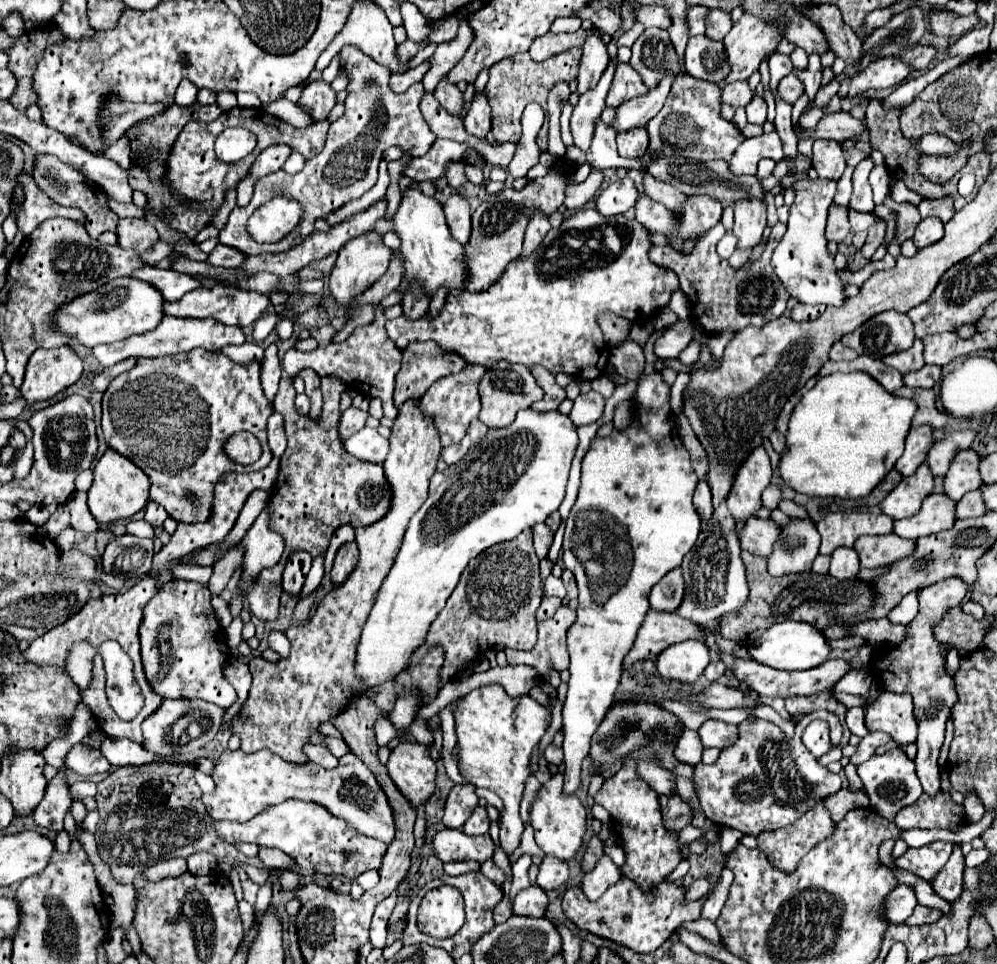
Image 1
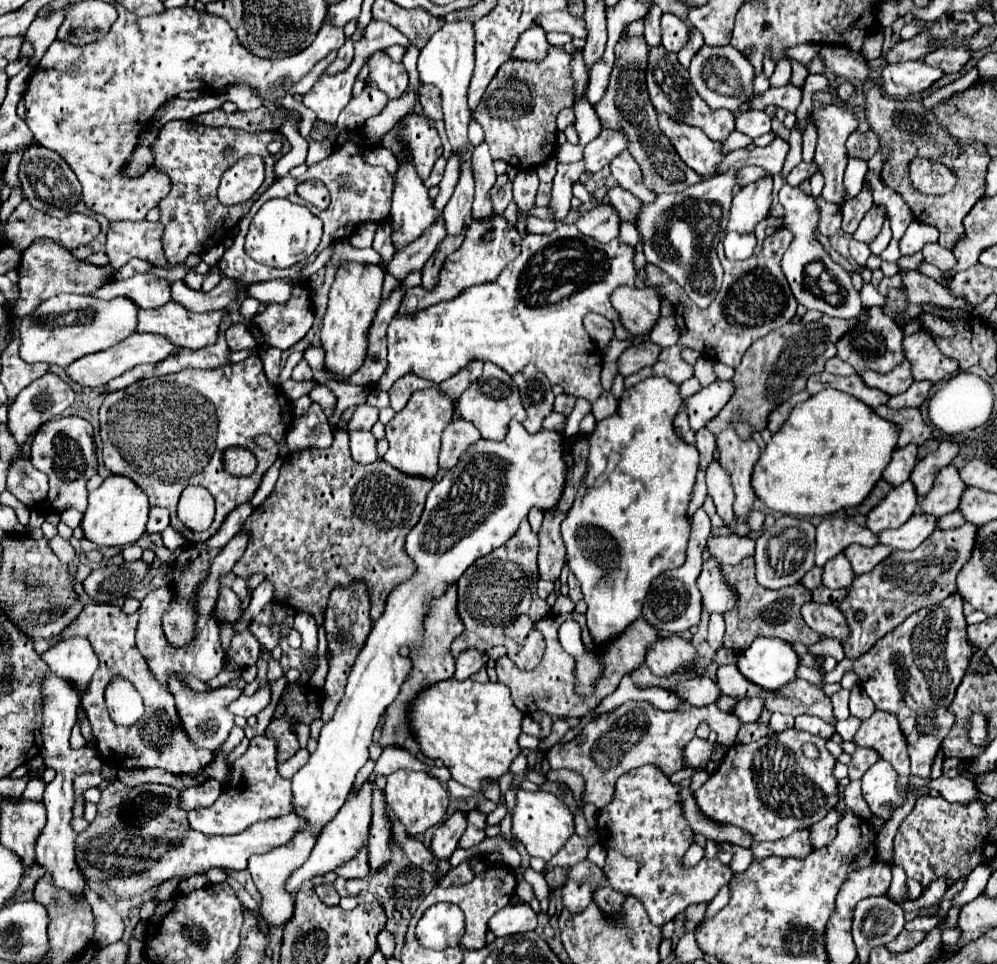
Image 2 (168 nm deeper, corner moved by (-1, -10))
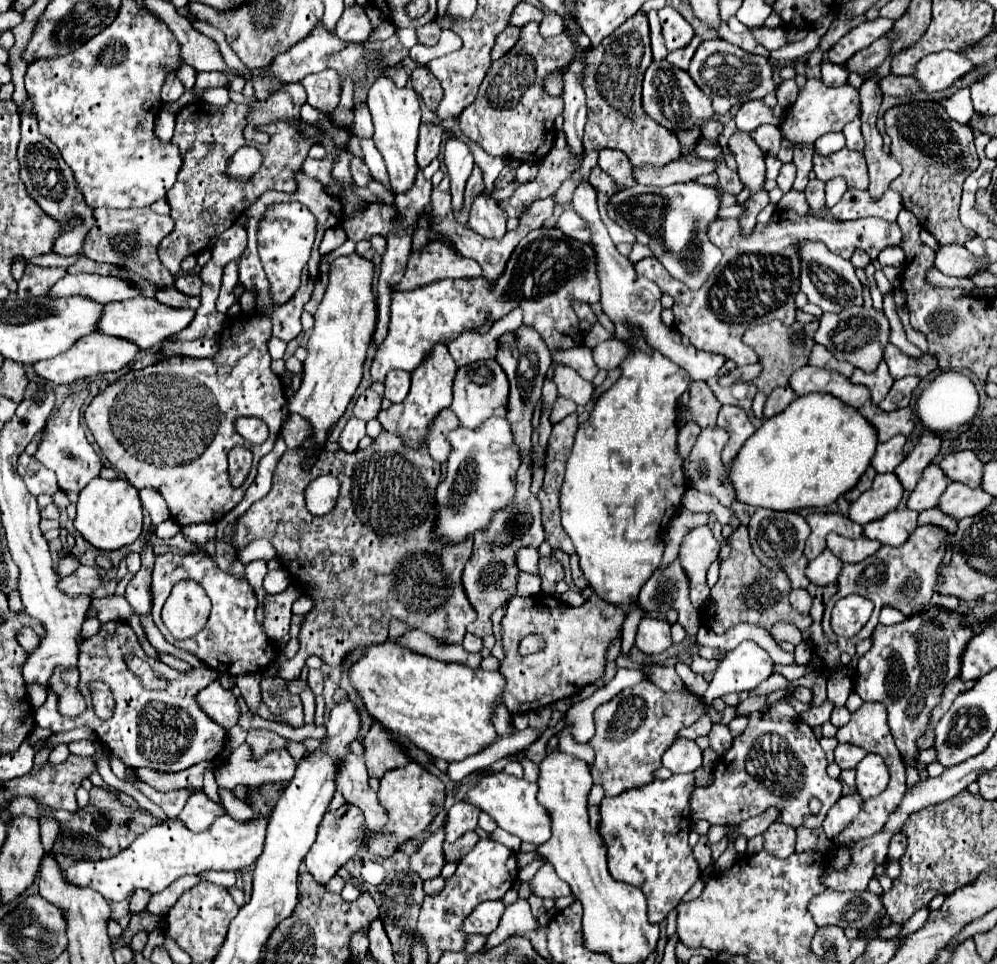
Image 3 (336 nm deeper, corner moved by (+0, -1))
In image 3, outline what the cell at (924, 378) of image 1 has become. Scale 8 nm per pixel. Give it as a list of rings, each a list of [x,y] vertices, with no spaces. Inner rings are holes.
[[[905,376],[905,378],[901,378],[901,380],[895,380],[893,388],[891,388],[889,394],[885,396],[885,400],[879,404],[879,408],[891,412],[891,410],[909,406],[911,394],[913,394],[913,390],[917,388],[917,384],[919,384],[919,378],[917,378],[917,376]]]

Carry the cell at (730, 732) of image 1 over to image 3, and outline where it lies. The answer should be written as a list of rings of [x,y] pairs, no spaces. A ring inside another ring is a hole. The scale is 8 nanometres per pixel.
[[[677,740],[663,754],[663,766],[673,774],[677,772],[695,772],[701,768],[701,748],[693,740]]]

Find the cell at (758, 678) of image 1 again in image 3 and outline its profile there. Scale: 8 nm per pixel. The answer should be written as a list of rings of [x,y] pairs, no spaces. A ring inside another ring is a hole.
[[[691,656],[691,662],[689,662],[689,668],[695,672],[695,674],[705,674],[705,672],[715,672],[717,668],[717,660],[705,660],[701,656]]]

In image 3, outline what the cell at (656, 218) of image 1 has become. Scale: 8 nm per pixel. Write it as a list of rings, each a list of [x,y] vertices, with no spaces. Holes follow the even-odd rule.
[[[593,168],[589,174],[589,182],[593,184],[593,188],[605,196],[613,196],[617,192],[617,186],[613,182],[613,178],[609,178],[609,174],[605,174],[601,168]]]

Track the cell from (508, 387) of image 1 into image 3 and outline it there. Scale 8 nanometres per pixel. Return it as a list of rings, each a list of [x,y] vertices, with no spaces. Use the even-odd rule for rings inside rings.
[[[477,360],[457,370],[453,382],[453,402],[449,408],[457,414],[461,426],[477,428],[483,420],[491,416],[507,414],[507,396],[509,396],[509,382],[497,360]]]

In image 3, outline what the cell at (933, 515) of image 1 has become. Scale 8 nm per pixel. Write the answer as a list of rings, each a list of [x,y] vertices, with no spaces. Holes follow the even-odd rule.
[[[897,508],[885,518],[863,524],[863,536],[869,540],[879,540],[885,546],[901,546],[909,534],[917,528],[917,512],[909,508]]]

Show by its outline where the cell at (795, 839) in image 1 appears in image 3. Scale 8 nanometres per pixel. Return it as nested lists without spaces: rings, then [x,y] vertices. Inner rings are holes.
[[[781,822],[769,826],[763,832],[763,838],[765,838],[765,850],[779,858],[787,858],[795,850],[795,830]]]

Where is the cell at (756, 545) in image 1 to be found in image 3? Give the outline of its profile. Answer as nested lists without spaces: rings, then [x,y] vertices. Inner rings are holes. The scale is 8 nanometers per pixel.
[[[709,526],[691,528],[679,546],[679,560],[685,576],[689,578],[689,598],[691,604],[699,610],[709,600],[707,570],[717,556],[717,540],[713,538]]]

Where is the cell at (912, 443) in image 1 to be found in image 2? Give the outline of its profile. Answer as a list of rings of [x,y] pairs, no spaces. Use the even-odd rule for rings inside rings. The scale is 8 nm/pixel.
[[[906,445],[906,447],[896,449],[892,453],[890,465],[886,467],[886,471],[882,475],[884,481],[888,481],[892,487],[902,485],[904,481],[910,479],[910,473],[916,467],[916,461],[918,461],[918,447],[916,445]]]

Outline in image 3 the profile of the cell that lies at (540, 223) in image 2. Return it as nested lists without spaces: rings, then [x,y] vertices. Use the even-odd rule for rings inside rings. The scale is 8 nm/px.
[[[477,196],[471,204],[469,210],[469,222],[467,226],[481,234],[483,238],[503,238],[505,236],[505,224],[507,224],[507,214],[497,206],[495,200],[487,196]]]

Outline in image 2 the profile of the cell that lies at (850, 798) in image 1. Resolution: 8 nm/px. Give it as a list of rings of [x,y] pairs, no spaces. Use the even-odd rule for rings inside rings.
[[[834,809],[834,811],[830,811],[820,823],[816,823],[814,827],[810,827],[810,833],[812,833],[812,845],[814,845],[816,849],[826,847],[828,843],[832,843],[834,835],[838,833],[838,831],[836,831],[838,819],[842,819],[842,811]]]

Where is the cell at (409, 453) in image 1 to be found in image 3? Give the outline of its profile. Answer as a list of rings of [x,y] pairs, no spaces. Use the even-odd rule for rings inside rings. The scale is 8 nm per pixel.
[[[437,344],[429,358],[425,358],[425,362],[411,372],[411,390],[407,394],[407,398],[399,404],[393,404],[389,410],[381,410],[377,414],[377,420],[381,422],[381,426],[389,432],[399,432],[405,438],[407,446],[419,448],[425,442],[425,434],[429,430],[431,420],[437,416],[437,412],[441,412],[443,408],[449,408],[451,404],[451,388],[453,388],[453,378],[455,378],[457,366],[447,350],[445,344]]]

